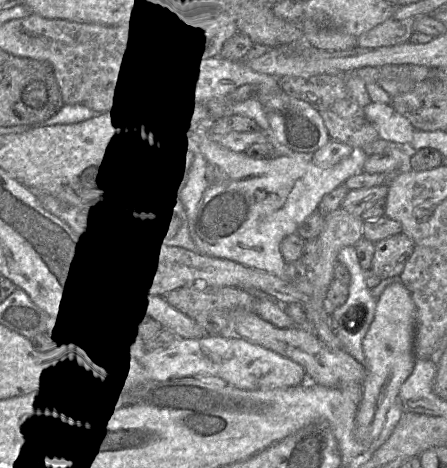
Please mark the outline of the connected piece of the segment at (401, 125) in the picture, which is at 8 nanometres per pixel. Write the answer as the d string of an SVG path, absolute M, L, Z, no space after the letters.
M370 102L361 113L374 125L379 138L402 146L412 141L415 128L391 104Z

